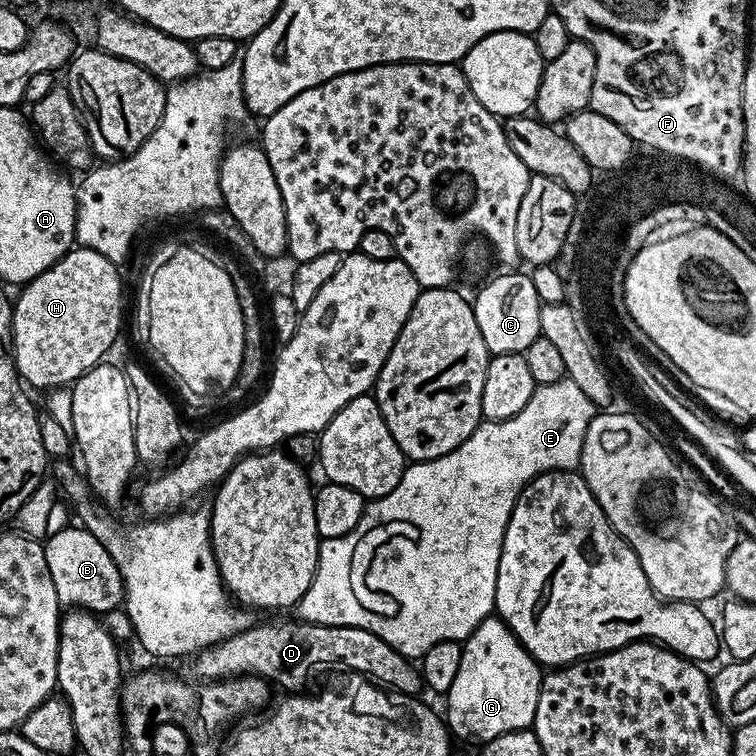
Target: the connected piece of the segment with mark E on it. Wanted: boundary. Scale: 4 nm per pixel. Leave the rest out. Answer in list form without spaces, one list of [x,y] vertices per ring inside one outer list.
[[[565,378],[558,382],[542,384],[534,390],[534,394],[530,394],[530,402],[526,402],[526,406],[522,406],[522,410],[518,410],[514,418],[484,420],[474,430],[474,434],[470,434],[470,438],[466,438],[462,446],[450,450],[450,454],[442,454],[442,458],[433,460],[409,463],[404,469],[398,486],[394,486],[390,494],[377,496],[365,503],[362,518],[358,526],[350,530],[350,534],[342,534],[342,538],[321,540],[320,565],[316,567],[310,590],[306,590],[306,594],[298,605],[299,619],[326,626],[358,626],[362,630],[370,630],[378,634],[382,642],[394,646],[398,654],[409,658],[423,658],[426,650],[430,650],[430,646],[438,646],[438,642],[464,641],[485,618],[493,615],[496,606],[496,583],[498,582],[498,562],[502,554],[502,542],[506,534],[506,526],[510,522],[510,514],[520,497],[520,491],[535,476],[541,476],[543,472],[579,469],[582,442],[586,438],[586,430],[597,411],[597,405],[592,404],[590,398],[586,398],[586,394],[582,394],[582,389],[573,380]]]

